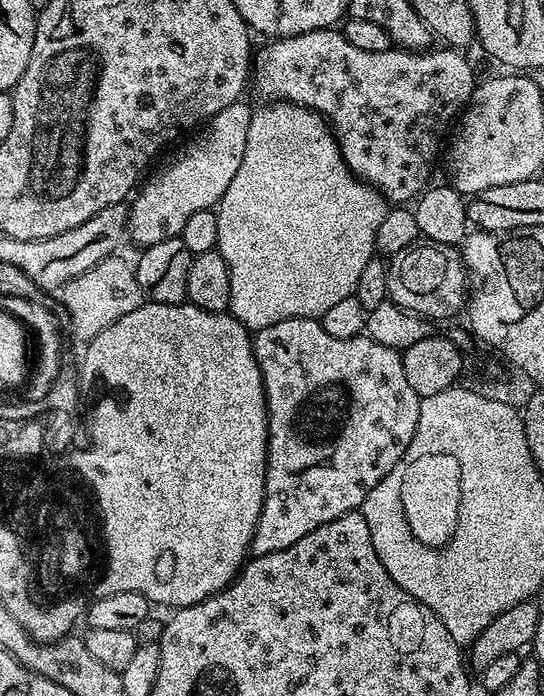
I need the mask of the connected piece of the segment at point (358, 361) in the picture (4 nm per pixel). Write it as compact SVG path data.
M295 316L285 321L275 322L274 326L266 326L252 336L254 358L260 367L262 382L264 383L264 397L268 407L268 465L266 466L266 486L264 487L264 501L262 514L258 518L258 526L254 530L252 547L253 557L274 554L274 550L286 550L286 546L294 546L298 538L306 538L310 530L318 530L326 522L334 522L347 512L357 511L363 505L366 494L398 466L398 462L406 454L410 442L414 438L414 430L418 426L421 396L414 394L414 389L406 382L406 373L402 371L402 358L397 349L382 346L382 342L374 342L367 334L354 338L334 338L322 330L319 319L311 316Z

